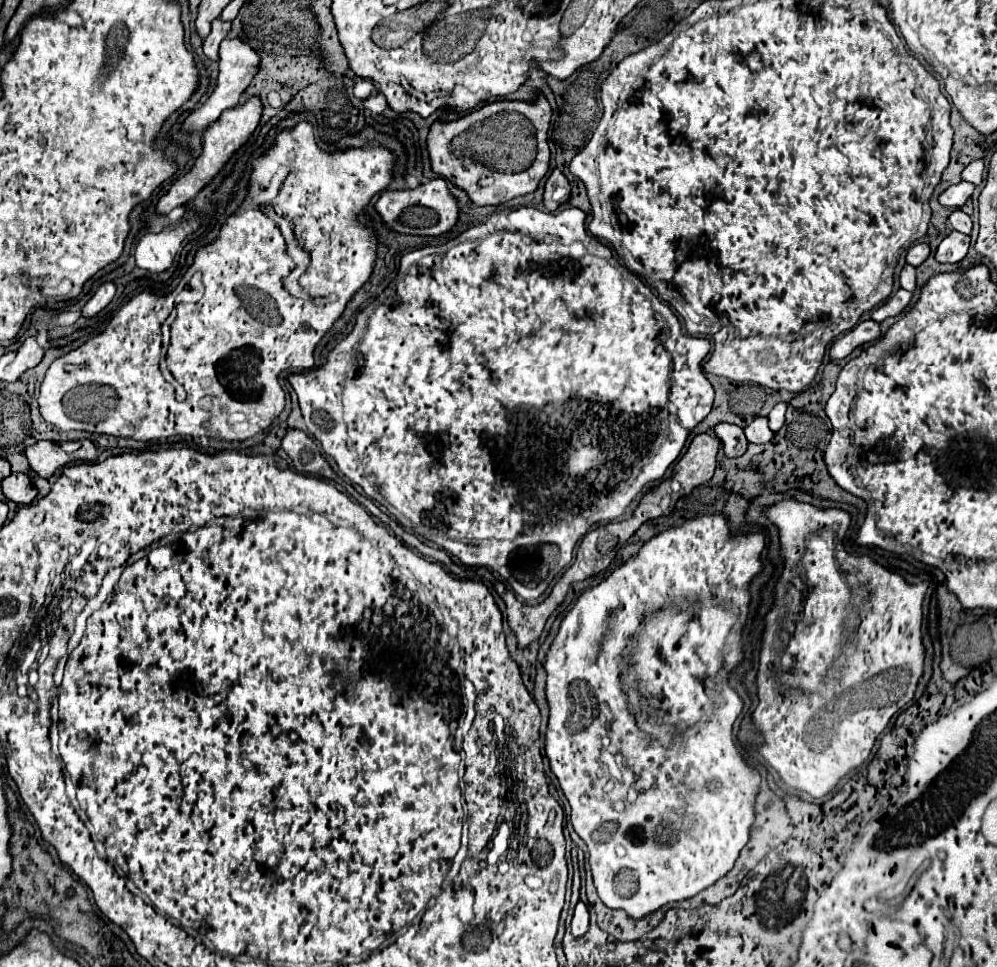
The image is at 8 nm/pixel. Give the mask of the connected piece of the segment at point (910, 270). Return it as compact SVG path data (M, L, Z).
M904 266L904 270L900 272L900 286L906 290L916 290L916 266Z

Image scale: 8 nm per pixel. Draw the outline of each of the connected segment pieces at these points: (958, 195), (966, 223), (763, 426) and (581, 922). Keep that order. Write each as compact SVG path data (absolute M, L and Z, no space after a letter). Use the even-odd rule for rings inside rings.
M958 182L958 184L954 184L954 186L950 186L948 190L944 190L942 194L940 194L940 202L944 204L944 206L948 206L948 208L960 208L970 196L972 196L972 192L974 192L974 184L968 184L968 182Z
M954 210L950 214L950 224L954 230L958 230L962 234L970 234L970 230L972 230L972 218L968 214L964 214L962 210Z
M766 416L754 418L754 422L752 422L744 432L746 432L748 442L754 442L754 444L766 444L766 442L770 442L772 436L774 436L774 432L772 432L770 426L768 426L768 418L766 418Z
M582 900L574 908L570 930L572 930L574 936L582 936L588 930L588 908L586 908L586 904Z

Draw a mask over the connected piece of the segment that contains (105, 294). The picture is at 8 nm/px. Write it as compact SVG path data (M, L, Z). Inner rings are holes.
M104 282L96 290L96 294L86 302L86 306L82 308L82 316L88 316L88 318L96 316L114 298L114 294L116 294L116 284L114 282Z

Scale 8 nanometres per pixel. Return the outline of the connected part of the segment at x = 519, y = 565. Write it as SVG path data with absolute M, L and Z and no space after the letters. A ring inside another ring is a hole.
M528 206L510 212L496 212L490 216L488 222L468 228L452 242L415 249L403 255L396 279L400 282L396 282L394 298L390 288L386 288L368 308L364 308L357 315L351 333L344 338L342 344L338 344L330 352L326 364L308 372L289 375L288 380L300 400L307 430L310 430L312 436L322 444L323 452L336 460L340 472L354 484L362 486L368 498L385 505L390 514L398 518L400 524L410 528L414 534L438 544L446 552L454 554L466 566L492 568L512 586L512 590L518 596L522 596L524 600L536 600L548 588L554 576L570 564L576 542L582 540L594 524L606 524L622 518L622 514L628 510L632 500L644 490L644 486L664 476L666 468L680 456L690 430L708 416L714 402L714 388L702 372L702 360L710 352L710 340L688 336L682 332L678 318L666 303L656 294L652 294L652 290L648 290L642 284L642 280L634 276L618 260L612 260L608 246L600 244L592 234L586 232L586 214L580 208L566 208L556 214ZM568 446L574 446L574 450L578 450L580 446L592 446L598 450L596 460L590 460L588 474L568 474L566 464L574 452L570 450L568 454Z

